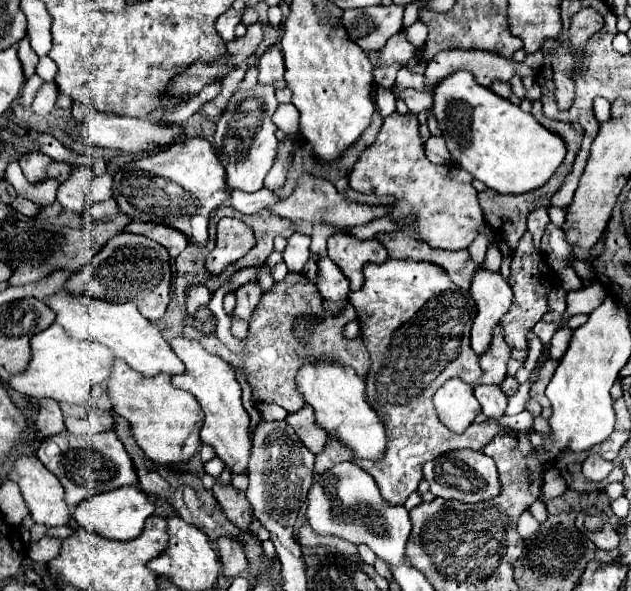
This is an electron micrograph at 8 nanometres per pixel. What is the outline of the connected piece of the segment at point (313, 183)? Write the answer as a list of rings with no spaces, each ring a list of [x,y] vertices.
[[[304,173],[298,181],[298,187],[294,189],[294,193],[276,203],[270,211],[294,221],[296,225],[296,231],[304,233],[304,235],[310,235],[312,233],[312,225],[316,221],[324,221],[324,223],[330,223],[330,225],[338,225],[338,227],[354,227],[354,225],[366,225],[374,219],[380,219],[384,217],[390,209],[384,207],[384,205],[362,205],[362,203],[354,203],[354,201],[348,201],[344,195],[340,195],[336,191],[336,187],[326,181],[326,179],[320,179],[320,177],[314,177],[310,173]]]

